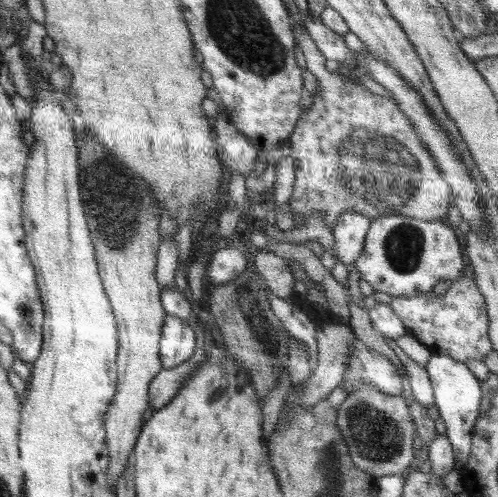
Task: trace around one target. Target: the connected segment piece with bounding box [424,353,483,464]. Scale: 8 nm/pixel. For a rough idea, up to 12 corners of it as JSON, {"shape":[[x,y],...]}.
{"shape":[[432,353],[424,366],[456,464],[466,464],[482,382]]}

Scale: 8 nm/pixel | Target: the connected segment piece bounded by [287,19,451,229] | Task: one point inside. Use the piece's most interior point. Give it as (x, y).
(353, 150)

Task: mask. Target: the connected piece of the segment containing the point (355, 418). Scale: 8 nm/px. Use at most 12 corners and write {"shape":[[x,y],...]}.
{"shape":[[354,381],[336,420],[376,480],[418,453],[406,400]]}

